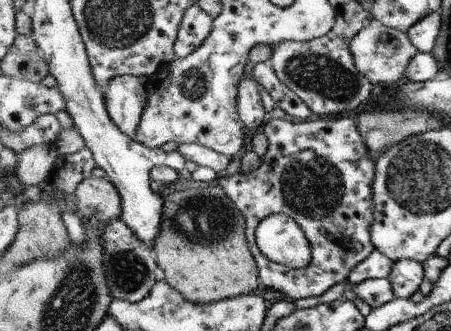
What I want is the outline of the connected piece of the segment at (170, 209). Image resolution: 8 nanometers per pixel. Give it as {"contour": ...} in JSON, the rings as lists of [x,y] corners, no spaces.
{"contour":[[[198,186],[198,189],[174,191],[165,197],[161,232],[153,242],[157,265],[164,272],[164,282],[177,290],[188,302],[207,305],[242,296],[256,290],[257,261],[250,255],[252,248],[245,237],[245,217],[221,186]]]}

